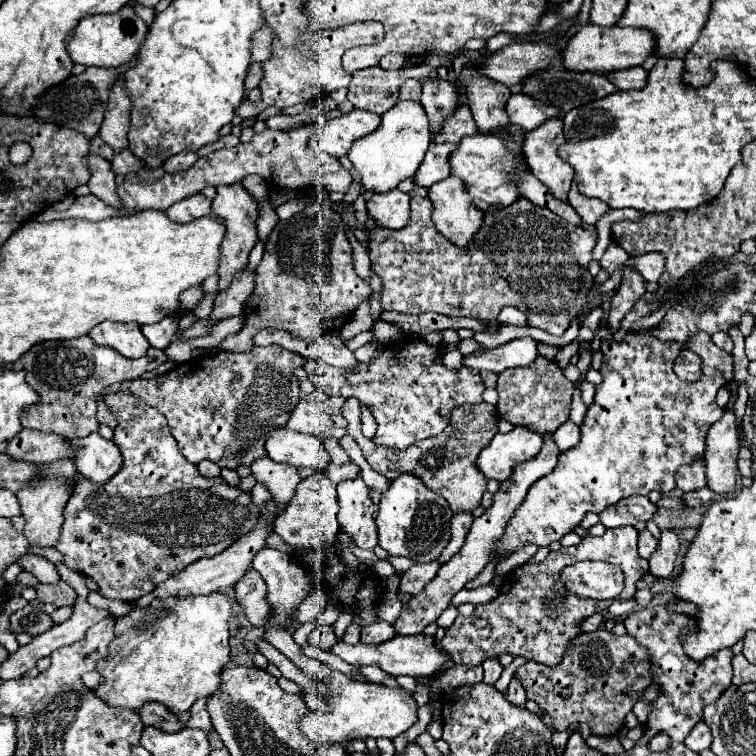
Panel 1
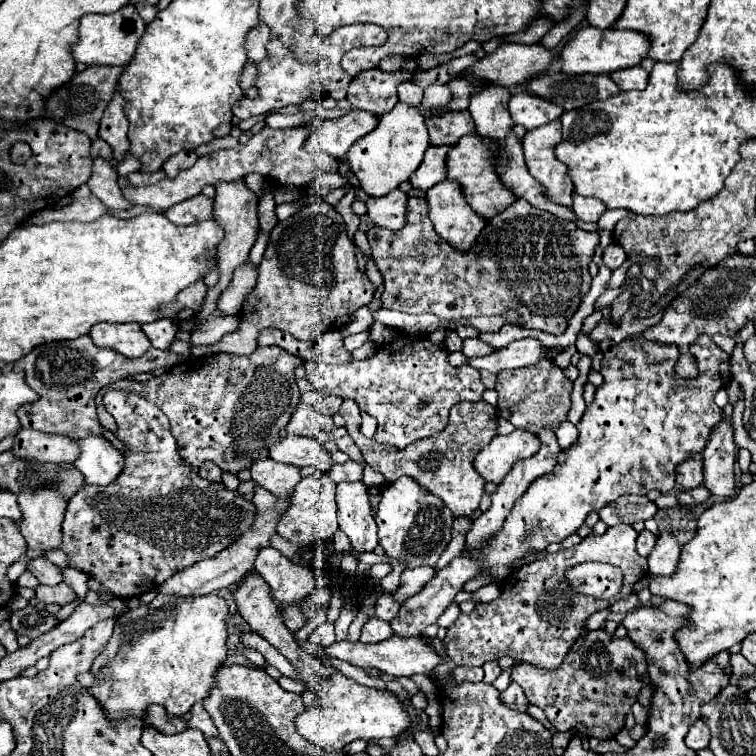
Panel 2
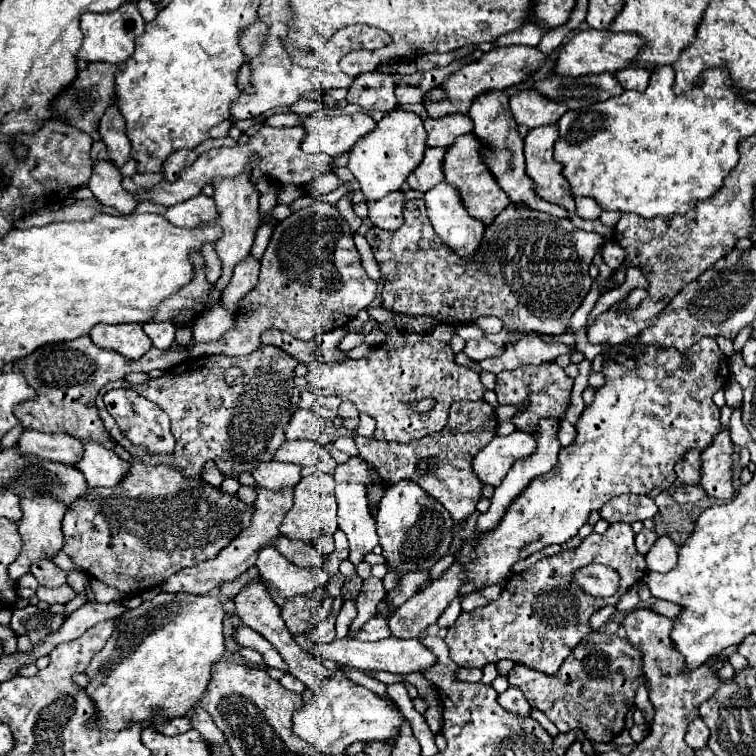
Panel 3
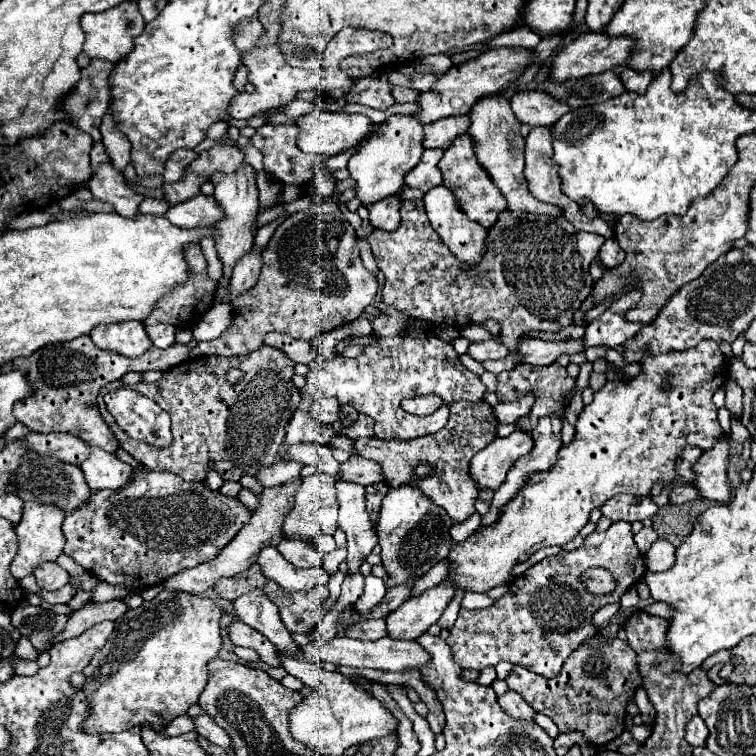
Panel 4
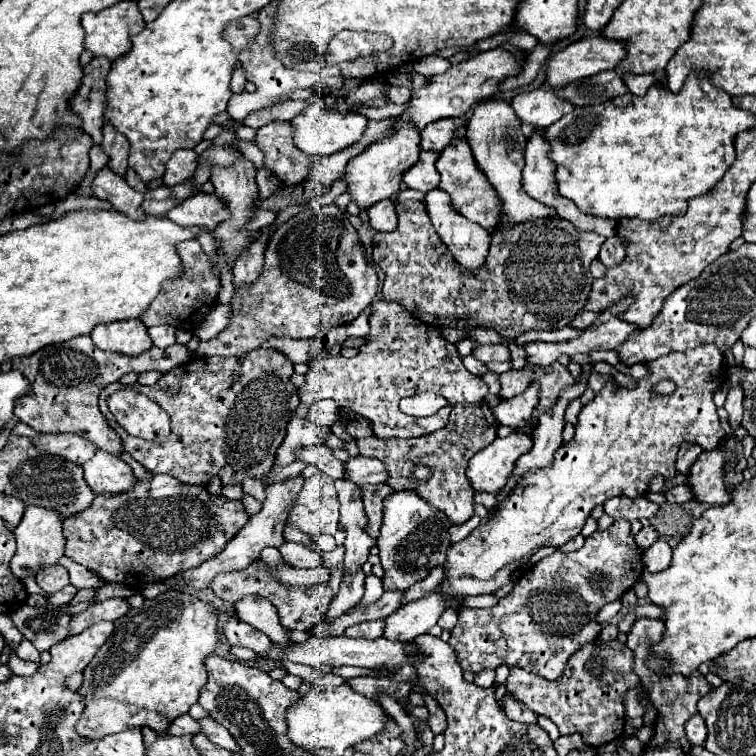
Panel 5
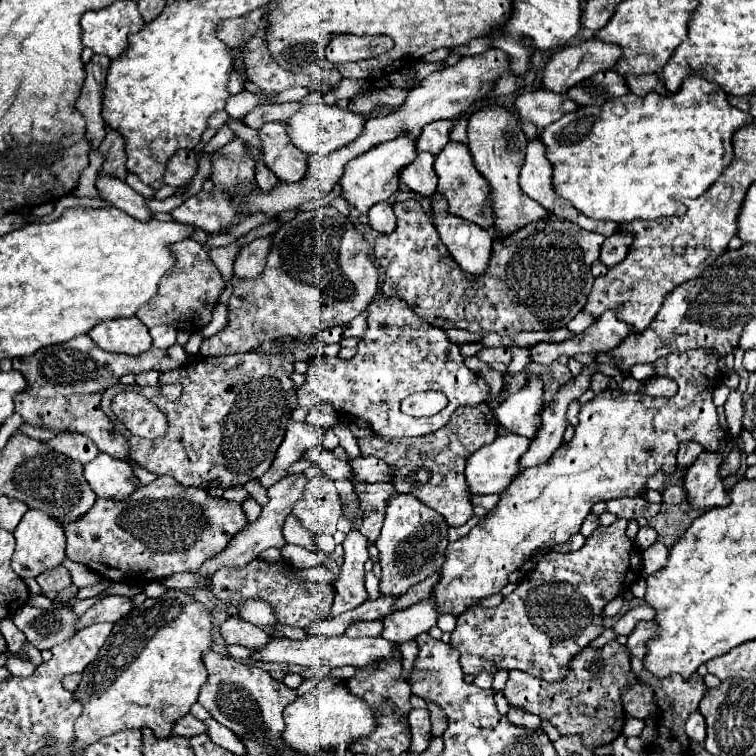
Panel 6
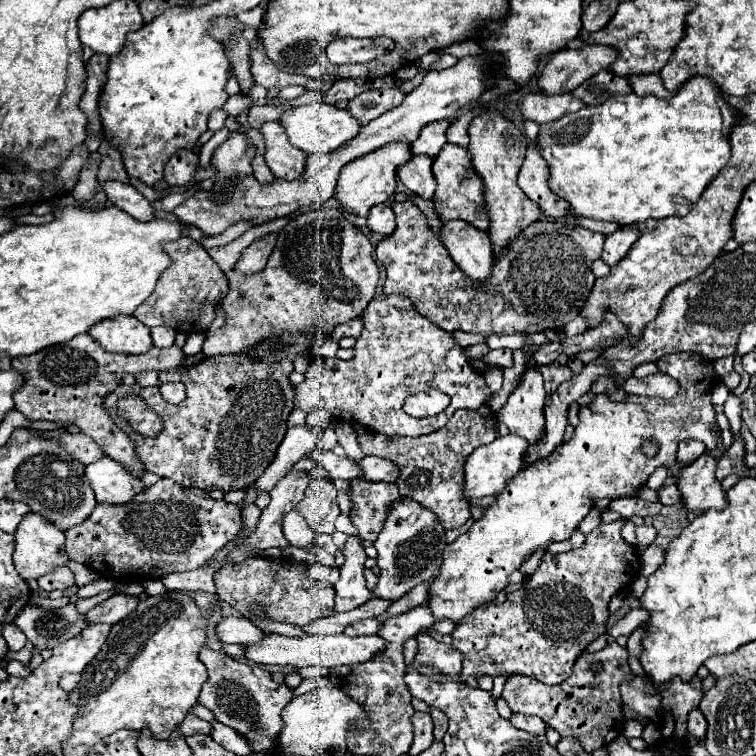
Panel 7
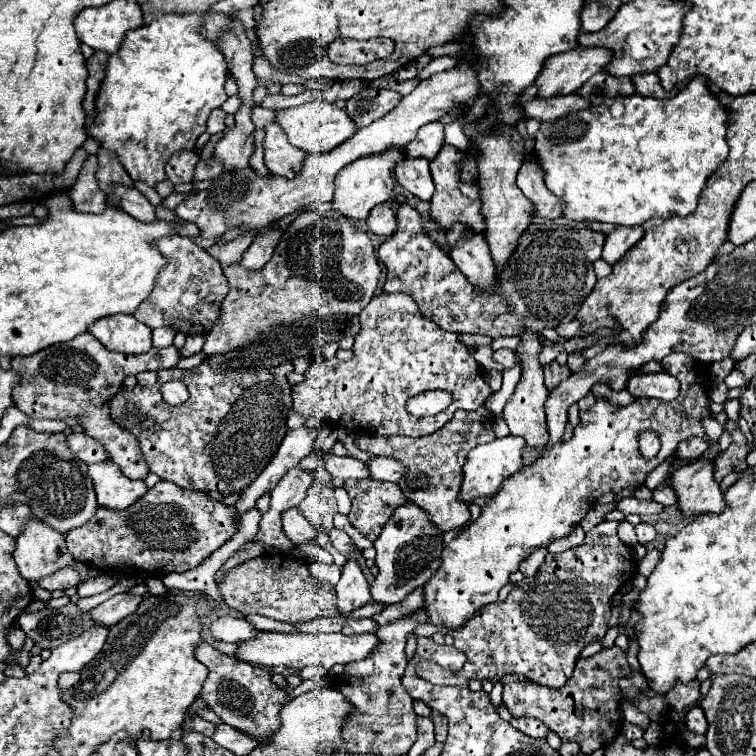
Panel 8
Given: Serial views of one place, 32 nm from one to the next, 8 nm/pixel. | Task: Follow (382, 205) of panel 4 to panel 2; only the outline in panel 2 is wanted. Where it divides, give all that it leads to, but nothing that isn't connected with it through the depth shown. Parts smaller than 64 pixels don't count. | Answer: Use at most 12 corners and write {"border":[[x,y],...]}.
{"border":[[400,190],[366,200],[368,218],[380,228],[404,226],[408,196]]}

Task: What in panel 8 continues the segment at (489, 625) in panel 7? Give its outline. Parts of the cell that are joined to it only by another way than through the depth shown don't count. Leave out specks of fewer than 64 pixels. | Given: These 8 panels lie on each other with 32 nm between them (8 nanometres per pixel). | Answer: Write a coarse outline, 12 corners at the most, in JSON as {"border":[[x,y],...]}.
{"border":[[604,520],[452,634],[438,686],[564,686],[638,562]]}

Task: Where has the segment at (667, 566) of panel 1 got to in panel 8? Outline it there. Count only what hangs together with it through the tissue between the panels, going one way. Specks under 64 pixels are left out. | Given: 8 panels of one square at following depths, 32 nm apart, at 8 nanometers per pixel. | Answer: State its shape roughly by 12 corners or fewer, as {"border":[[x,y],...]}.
{"border":[[648,550],[638,572],[650,576],[660,560],[660,550]]}

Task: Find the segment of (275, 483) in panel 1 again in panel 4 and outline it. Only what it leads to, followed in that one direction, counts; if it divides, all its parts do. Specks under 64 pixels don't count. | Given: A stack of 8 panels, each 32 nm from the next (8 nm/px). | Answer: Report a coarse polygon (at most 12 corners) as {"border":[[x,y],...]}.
{"border":[[274,462],[260,472],[262,486],[298,480],[304,464]]}

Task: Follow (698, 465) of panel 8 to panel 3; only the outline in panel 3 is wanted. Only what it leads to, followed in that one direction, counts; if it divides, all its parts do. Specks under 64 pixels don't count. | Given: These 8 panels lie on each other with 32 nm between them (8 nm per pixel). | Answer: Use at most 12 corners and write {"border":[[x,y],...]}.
{"border":[[720,430],[702,452],[700,486],[706,496],[730,500],[732,440]]}

